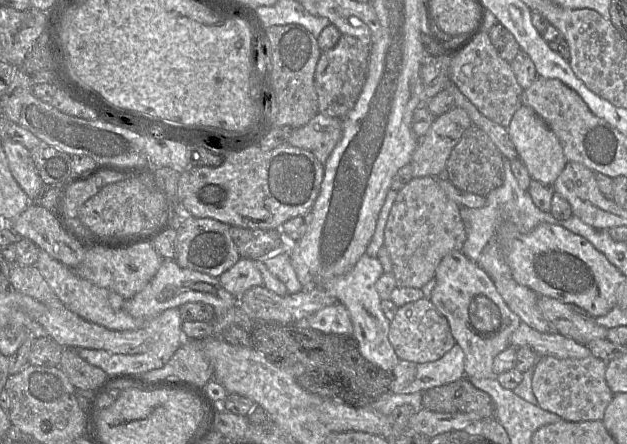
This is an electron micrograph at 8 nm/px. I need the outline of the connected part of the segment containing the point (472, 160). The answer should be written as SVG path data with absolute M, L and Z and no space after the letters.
M471 125L452 149L443 176L458 189L486 197L504 181L505 157L480 128Z

